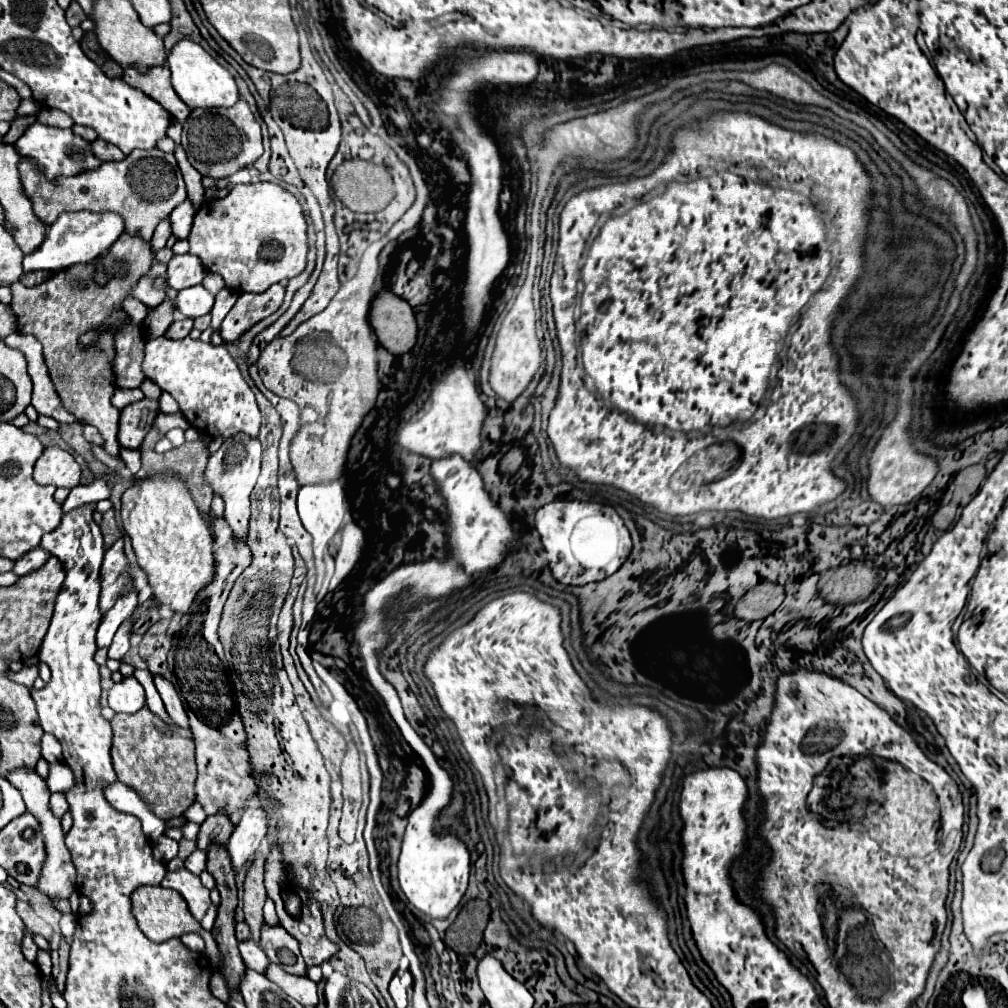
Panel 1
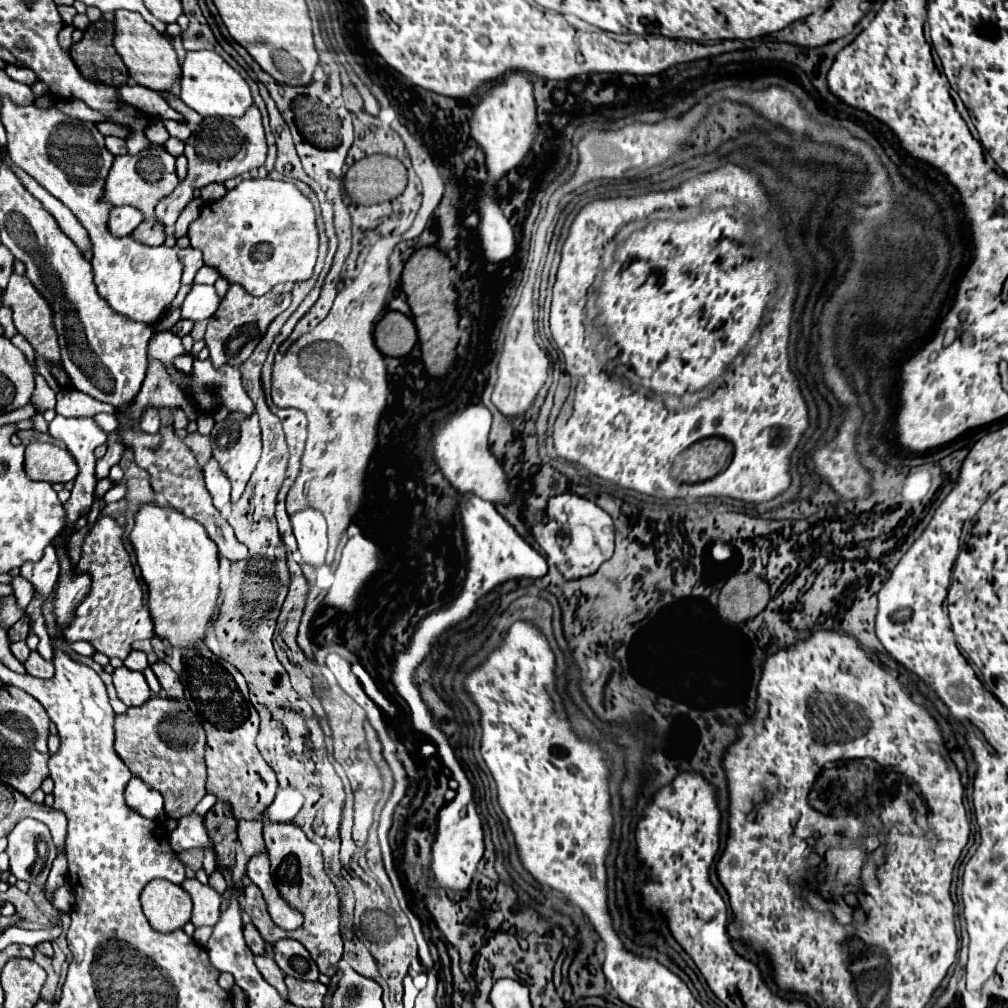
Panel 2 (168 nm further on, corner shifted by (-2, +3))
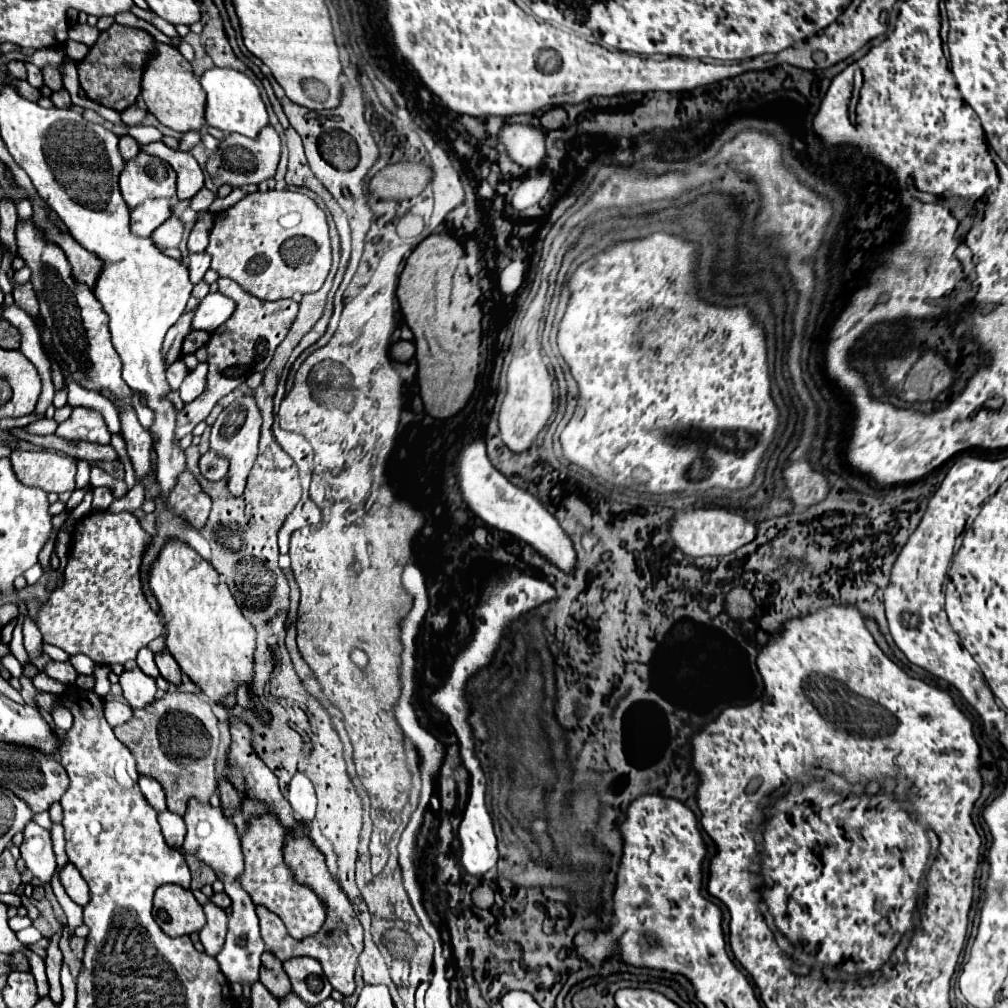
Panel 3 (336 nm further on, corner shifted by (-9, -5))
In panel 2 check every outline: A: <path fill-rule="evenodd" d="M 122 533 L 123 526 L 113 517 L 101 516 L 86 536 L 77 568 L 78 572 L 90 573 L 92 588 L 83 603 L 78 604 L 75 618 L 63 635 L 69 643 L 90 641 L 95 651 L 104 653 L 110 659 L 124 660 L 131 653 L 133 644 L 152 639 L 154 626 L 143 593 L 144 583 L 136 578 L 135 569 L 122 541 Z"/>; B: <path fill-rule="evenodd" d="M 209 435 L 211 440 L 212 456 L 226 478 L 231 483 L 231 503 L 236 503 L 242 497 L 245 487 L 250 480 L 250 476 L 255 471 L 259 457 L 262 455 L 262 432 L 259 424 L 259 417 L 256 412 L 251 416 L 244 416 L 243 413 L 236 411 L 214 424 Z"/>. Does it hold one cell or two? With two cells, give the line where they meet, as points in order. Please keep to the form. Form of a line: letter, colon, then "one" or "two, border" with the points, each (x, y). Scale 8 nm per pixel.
A: one
B: one

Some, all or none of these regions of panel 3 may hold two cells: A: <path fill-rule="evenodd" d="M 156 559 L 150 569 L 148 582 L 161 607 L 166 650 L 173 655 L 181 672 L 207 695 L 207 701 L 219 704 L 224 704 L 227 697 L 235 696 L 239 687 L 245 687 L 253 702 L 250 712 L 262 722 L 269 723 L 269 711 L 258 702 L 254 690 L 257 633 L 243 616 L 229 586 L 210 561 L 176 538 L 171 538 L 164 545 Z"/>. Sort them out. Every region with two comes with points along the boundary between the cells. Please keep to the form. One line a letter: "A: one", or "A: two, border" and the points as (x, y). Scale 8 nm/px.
A: one

